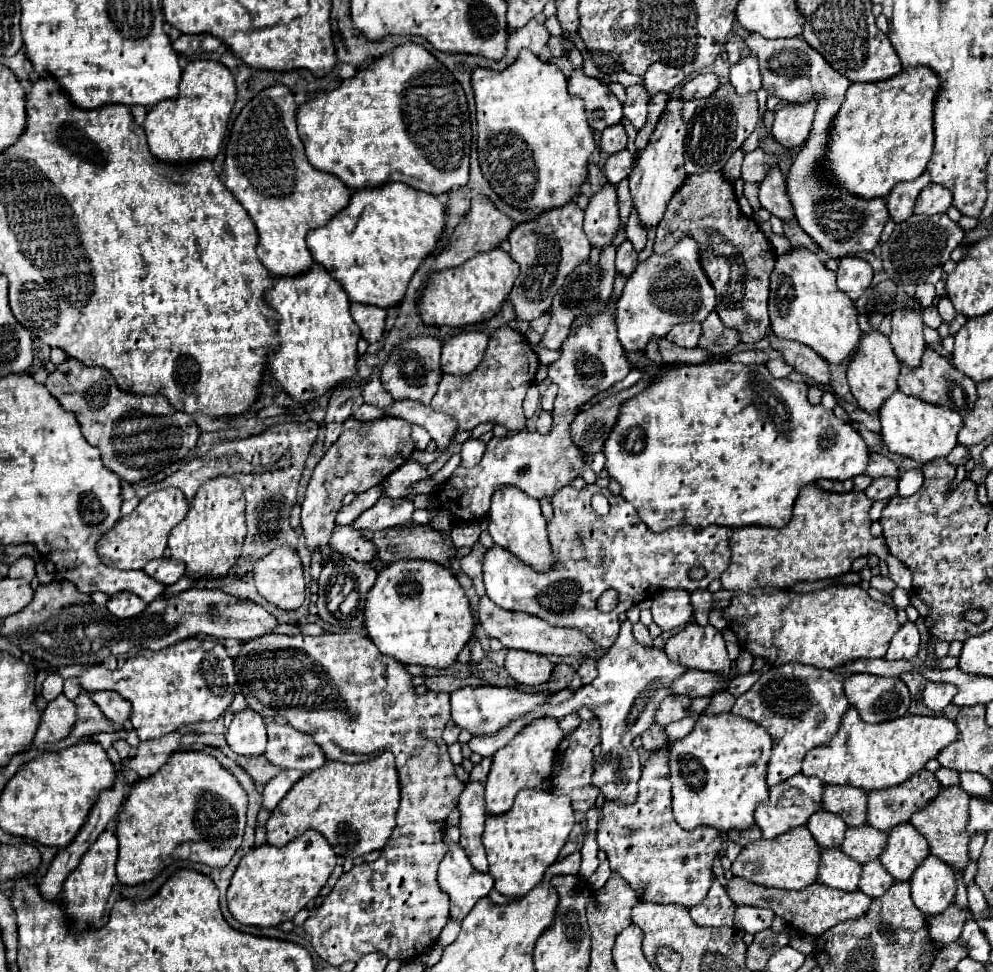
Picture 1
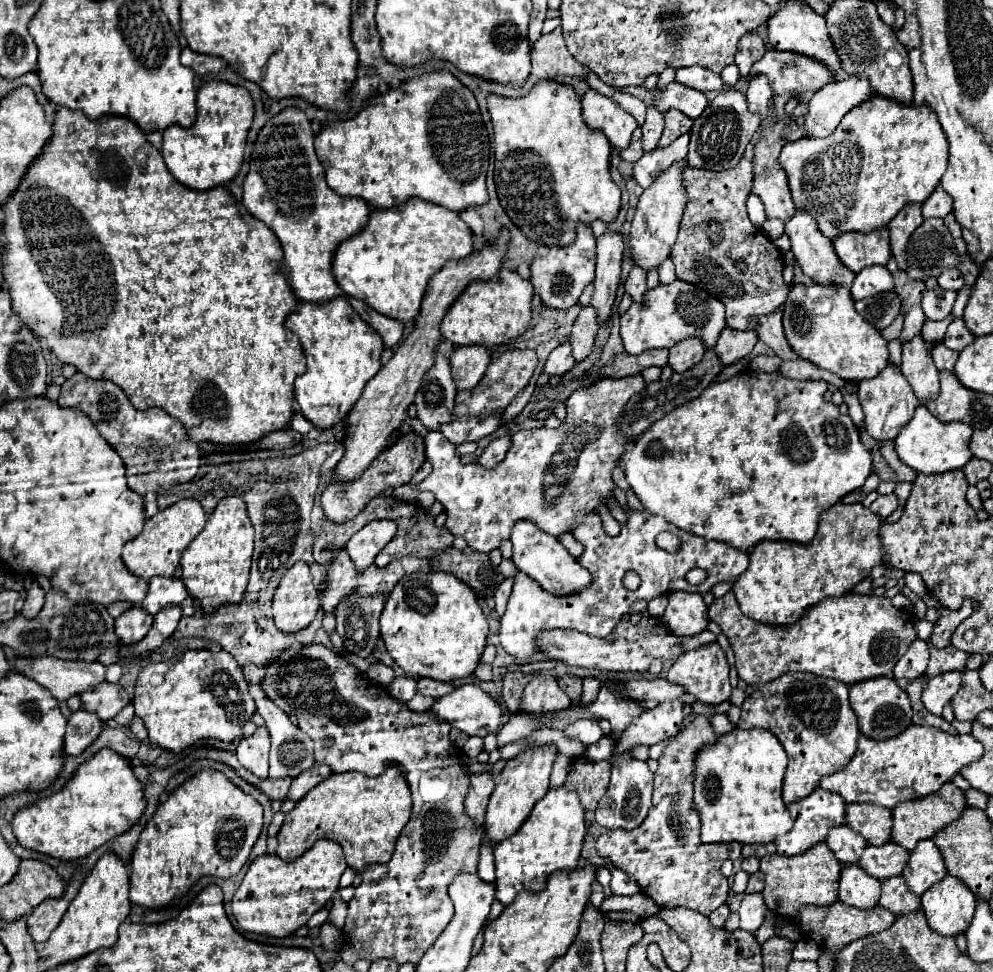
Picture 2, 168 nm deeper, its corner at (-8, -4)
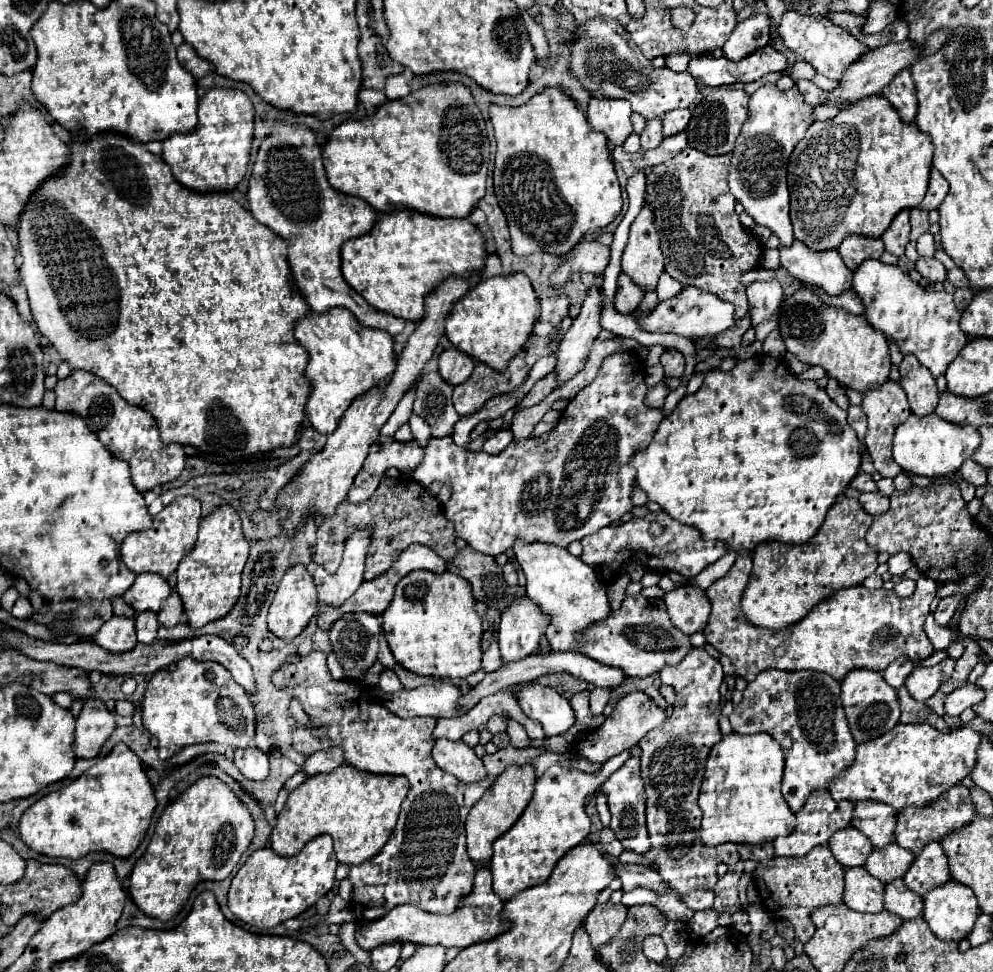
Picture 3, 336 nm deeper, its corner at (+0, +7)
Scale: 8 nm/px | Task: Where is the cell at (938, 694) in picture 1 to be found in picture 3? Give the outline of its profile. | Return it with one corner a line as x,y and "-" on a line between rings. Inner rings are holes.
945,658
943,662
935,664
935,666
929,666
929,668
923,668
923,666
917,666
913,668
913,672
909,674
905,686
909,690
909,694
919,700
919,702
925,702
927,698
931,698
937,688
951,676
953,672
953,666
955,666
955,660
953,658

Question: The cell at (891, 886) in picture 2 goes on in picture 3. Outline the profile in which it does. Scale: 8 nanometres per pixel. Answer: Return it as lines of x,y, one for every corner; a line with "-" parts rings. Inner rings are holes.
903,880
889,882
889,886
885,886
885,910
903,920
913,920
923,916
923,898
913,894

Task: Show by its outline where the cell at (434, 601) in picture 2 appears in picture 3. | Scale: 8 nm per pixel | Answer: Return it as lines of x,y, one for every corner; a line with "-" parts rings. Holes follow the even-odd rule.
415,570
407,574
395,590
395,598
383,614
383,632
389,642
389,648
395,656
395,660
413,674
419,676
431,676
431,678
467,678
469,674
481,670
481,616
475,610
475,598
471,594
469,582
463,578
457,578
451,572
445,572
441,576
427,572
427,570

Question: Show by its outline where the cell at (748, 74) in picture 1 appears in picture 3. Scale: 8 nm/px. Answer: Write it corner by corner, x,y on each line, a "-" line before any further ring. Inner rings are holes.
775,84
761,86
749,100
749,118
731,152
731,168
727,184
731,194
743,204
745,212
771,230
781,246
793,244
793,228
789,220
789,190
787,190
787,164
789,156
805,136
807,128
815,122
813,106
805,102
803,94
793,84
789,90
779,90

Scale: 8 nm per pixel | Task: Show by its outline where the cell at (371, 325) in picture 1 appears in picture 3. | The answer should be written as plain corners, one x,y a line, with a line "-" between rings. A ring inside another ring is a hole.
281,122
275,126
275,132
263,140
249,180
247,200
255,220
289,244
289,266
311,310
323,314
331,308
347,308
361,326
389,334
403,332
405,320
373,310
349,288
341,274
341,246
351,238
367,234
375,226
377,212
365,200
341,194
329,186
317,136
307,126

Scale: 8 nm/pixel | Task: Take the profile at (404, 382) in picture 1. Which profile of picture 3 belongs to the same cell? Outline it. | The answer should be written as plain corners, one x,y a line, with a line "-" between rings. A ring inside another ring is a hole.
423,372
421,384
417,388
417,398
413,412
431,428
433,438
445,438
453,434
453,426
461,418
451,402
453,386
449,386
439,372

